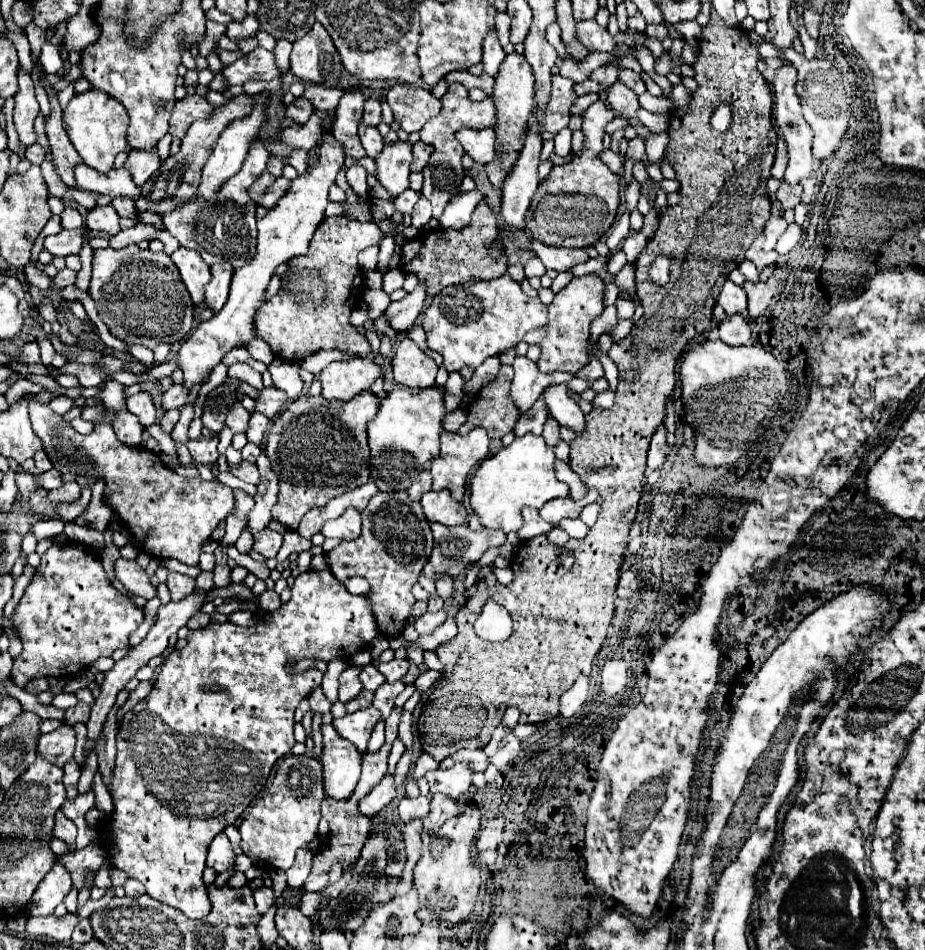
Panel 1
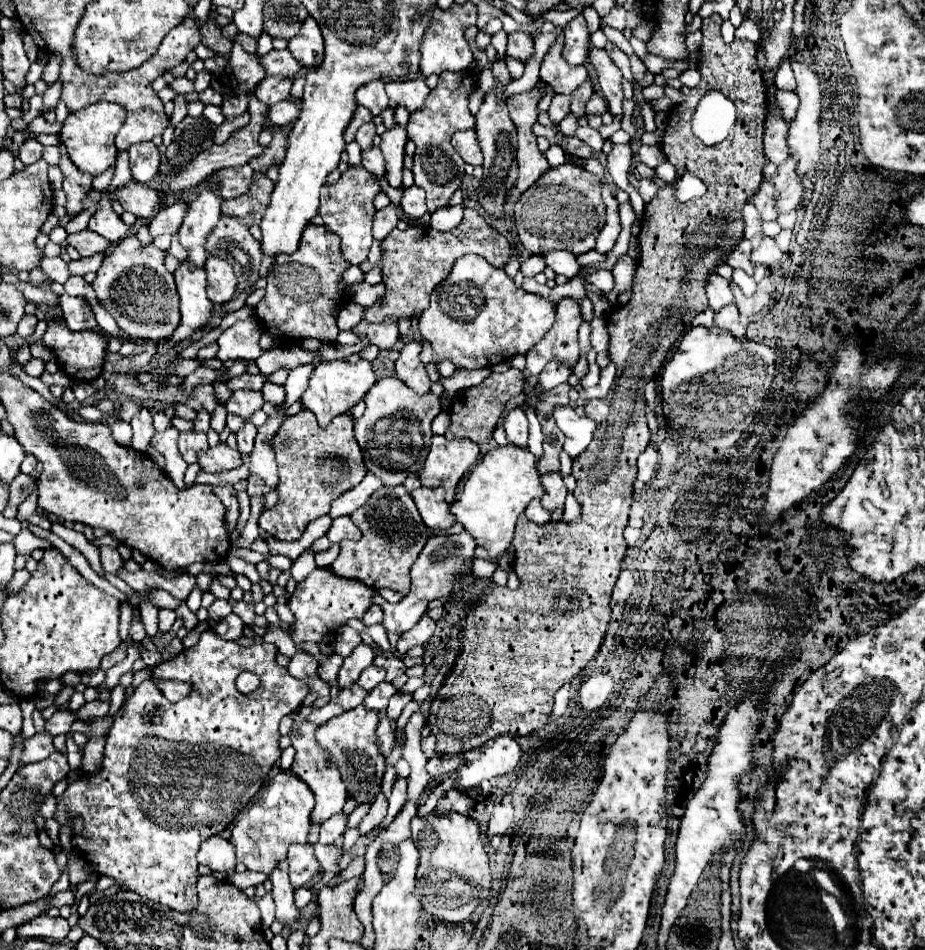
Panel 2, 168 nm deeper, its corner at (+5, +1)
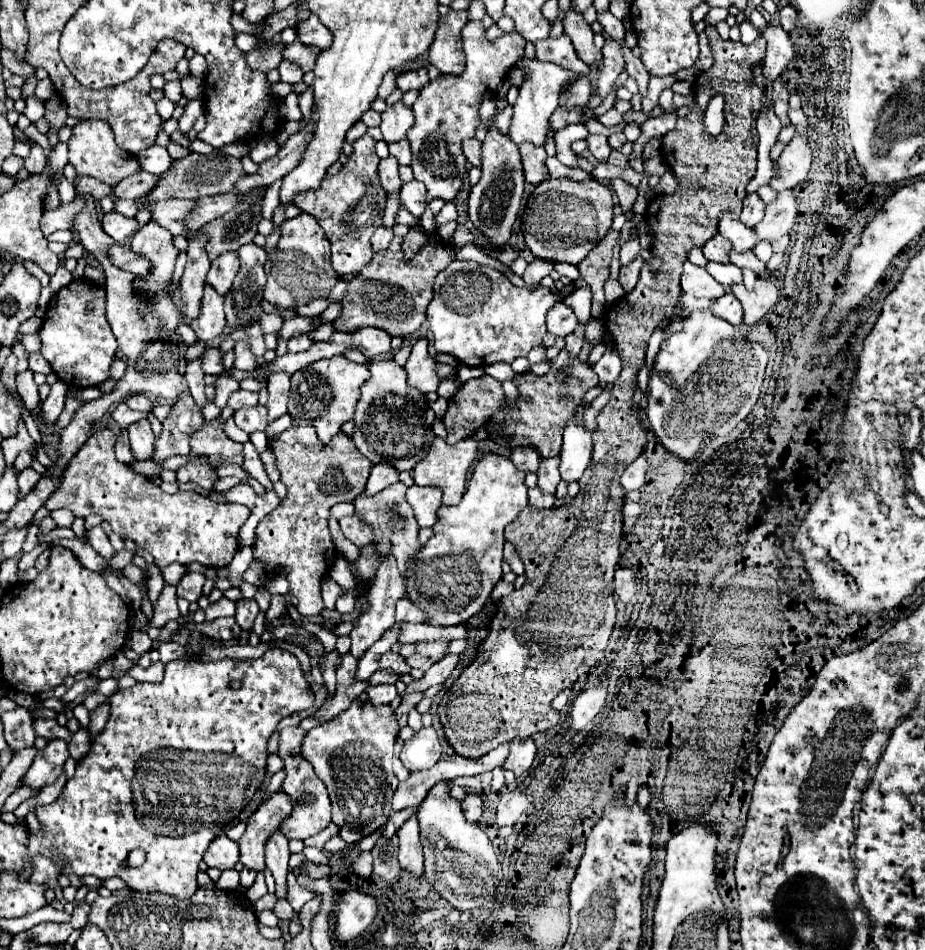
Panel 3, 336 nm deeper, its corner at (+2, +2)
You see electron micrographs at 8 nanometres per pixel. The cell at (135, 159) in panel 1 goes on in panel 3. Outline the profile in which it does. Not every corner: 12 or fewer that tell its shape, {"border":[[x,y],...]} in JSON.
{"border":[[157,146],[139,152],[141,168],[163,174],[171,164],[167,148]]}

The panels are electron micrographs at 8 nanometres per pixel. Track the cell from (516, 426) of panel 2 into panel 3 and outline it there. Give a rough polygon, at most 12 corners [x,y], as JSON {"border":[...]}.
{"border":[[531,446],[511,448],[511,462],[523,472],[537,472],[541,458]]}

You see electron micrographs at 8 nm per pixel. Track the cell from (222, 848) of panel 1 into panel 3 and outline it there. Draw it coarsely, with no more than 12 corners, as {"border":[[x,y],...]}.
{"border":[[221,834],[209,844],[203,860],[229,870],[239,862],[239,846]]}

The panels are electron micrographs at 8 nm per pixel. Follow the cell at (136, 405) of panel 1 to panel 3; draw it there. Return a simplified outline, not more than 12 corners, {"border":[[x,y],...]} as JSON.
{"border":[[147,420],[129,428],[131,450],[137,460],[153,452],[153,430]]}

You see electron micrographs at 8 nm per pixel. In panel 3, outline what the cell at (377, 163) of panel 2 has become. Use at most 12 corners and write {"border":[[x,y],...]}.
{"border":[[397,158],[379,162],[379,180],[387,192],[401,190]]}

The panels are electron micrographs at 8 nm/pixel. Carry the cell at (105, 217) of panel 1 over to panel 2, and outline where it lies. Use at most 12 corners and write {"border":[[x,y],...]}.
{"border":[[100,197],[88,229],[112,243],[130,227],[114,213],[108,197]]}

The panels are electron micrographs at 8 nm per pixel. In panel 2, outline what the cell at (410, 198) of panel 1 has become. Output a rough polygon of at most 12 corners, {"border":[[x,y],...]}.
{"border":[[398,209],[376,211],[374,239],[382,241],[398,223]]}

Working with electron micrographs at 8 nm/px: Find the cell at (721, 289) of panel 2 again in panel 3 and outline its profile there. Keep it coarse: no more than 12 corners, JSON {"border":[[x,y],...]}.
{"border":[[683,266],[681,288],[697,298],[727,294],[707,270]]}

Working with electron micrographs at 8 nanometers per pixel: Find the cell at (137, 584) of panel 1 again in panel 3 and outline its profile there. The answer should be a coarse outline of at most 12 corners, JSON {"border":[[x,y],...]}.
{"border":[[101,526],[91,528],[89,544],[101,558],[111,562],[115,556]]}

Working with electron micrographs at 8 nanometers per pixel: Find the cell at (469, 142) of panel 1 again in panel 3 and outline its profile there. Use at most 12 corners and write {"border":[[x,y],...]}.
{"border":[[463,140],[463,154],[473,166],[481,166],[481,142]]}

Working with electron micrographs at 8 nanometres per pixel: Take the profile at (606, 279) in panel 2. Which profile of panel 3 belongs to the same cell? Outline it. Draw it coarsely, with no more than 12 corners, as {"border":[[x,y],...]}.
{"border":[[477,262],[435,280],[435,350],[467,366],[513,362],[575,292],[527,290]]}

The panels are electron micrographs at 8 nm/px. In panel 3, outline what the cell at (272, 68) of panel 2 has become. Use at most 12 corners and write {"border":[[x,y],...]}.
{"border":[[299,40],[283,48],[283,60],[303,72],[313,70],[317,48]]}

